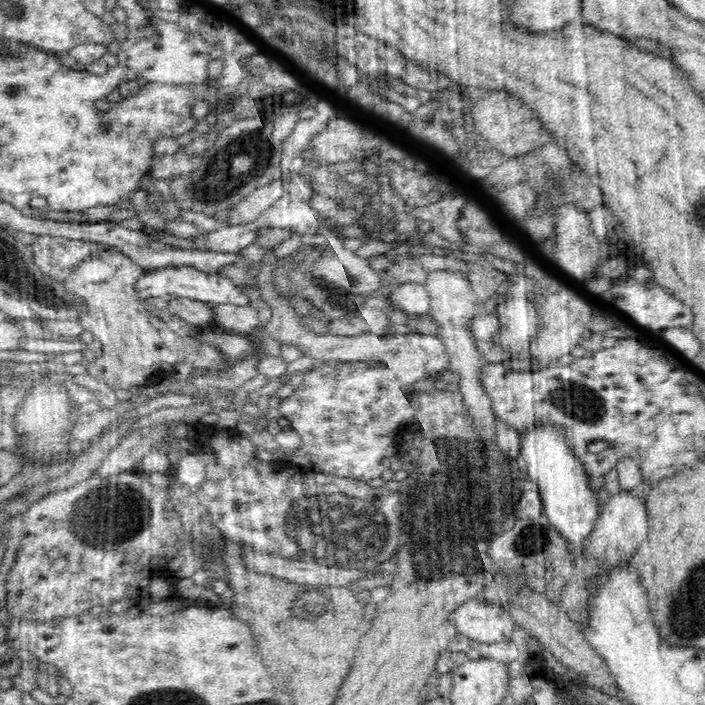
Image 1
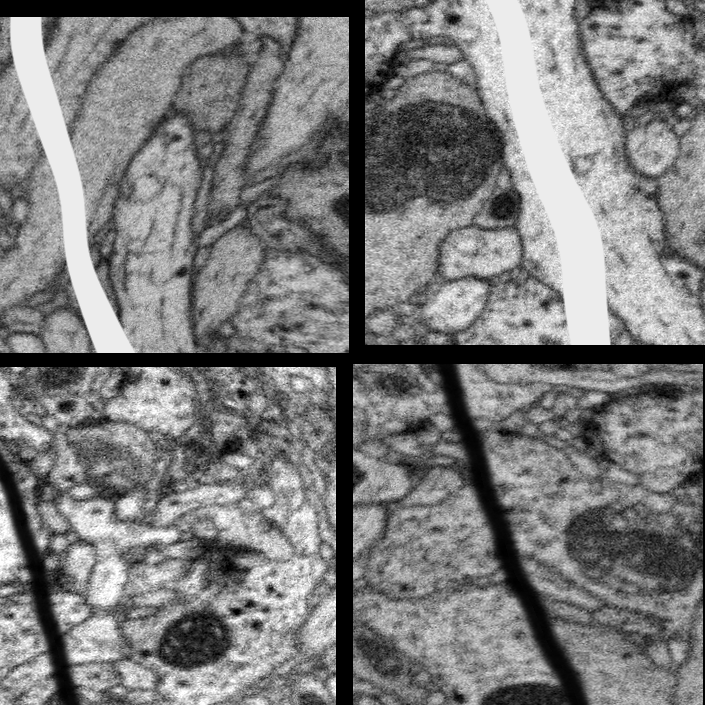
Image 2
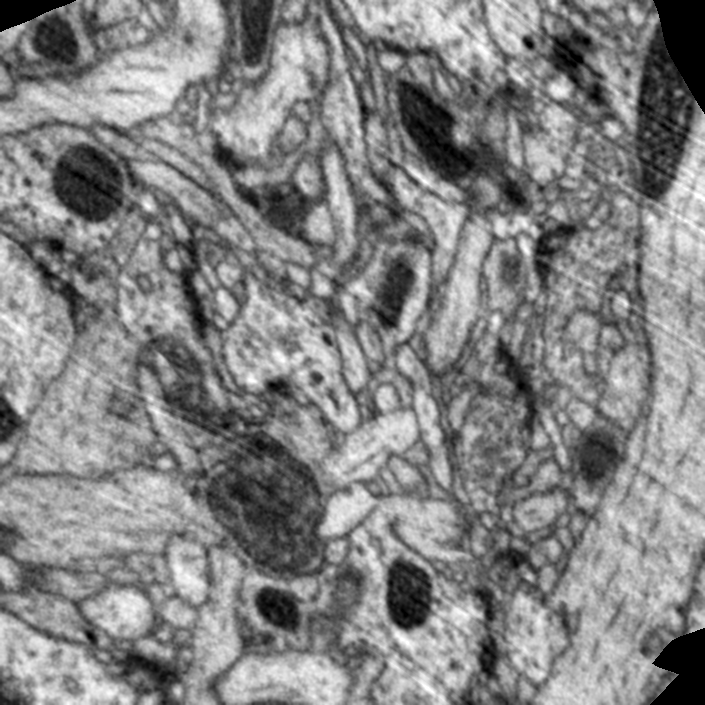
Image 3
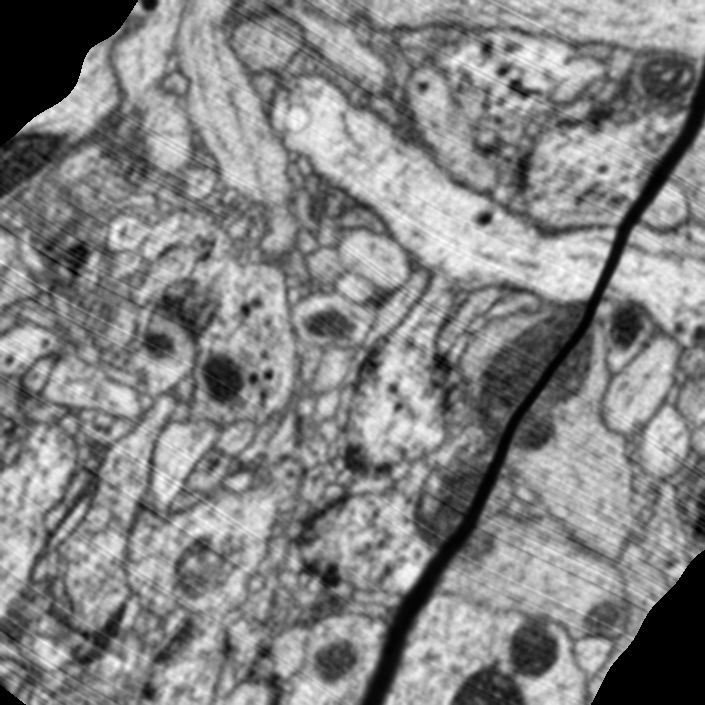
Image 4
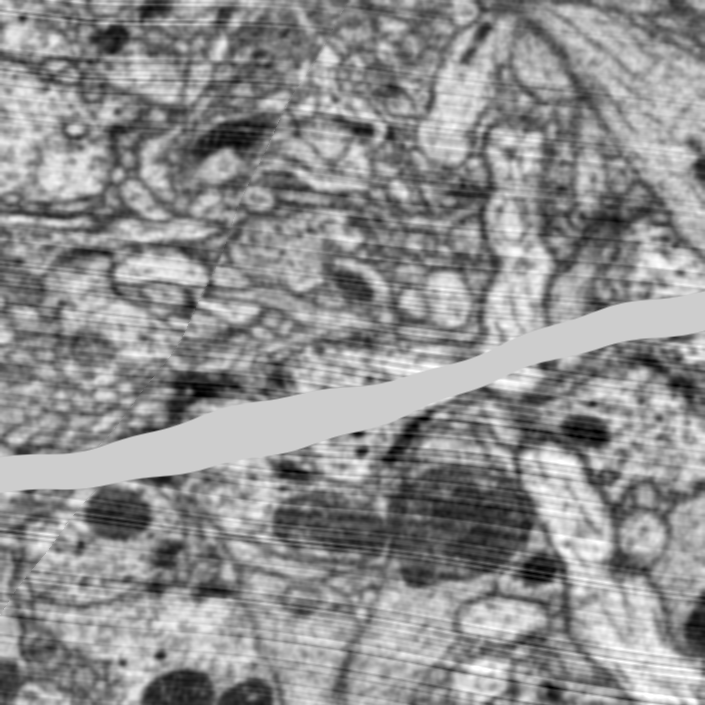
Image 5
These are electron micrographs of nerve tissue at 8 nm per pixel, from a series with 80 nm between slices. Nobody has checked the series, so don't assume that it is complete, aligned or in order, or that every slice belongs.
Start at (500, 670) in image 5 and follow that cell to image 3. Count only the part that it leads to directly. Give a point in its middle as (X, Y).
(123, 611)

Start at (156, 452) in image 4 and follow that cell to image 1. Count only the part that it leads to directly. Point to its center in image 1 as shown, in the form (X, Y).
(187, 282)

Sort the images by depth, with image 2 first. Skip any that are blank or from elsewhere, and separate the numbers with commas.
2, 4, 5, 1, 3

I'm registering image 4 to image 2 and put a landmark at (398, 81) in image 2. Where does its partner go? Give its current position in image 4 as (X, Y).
(458, 365)

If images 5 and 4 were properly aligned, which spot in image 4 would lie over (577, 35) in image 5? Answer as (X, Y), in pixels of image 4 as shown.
(264, 4)

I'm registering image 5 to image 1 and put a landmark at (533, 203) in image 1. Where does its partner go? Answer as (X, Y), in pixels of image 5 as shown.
(556, 160)

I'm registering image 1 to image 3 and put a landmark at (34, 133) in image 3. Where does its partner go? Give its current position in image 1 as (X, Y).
(21, 547)

